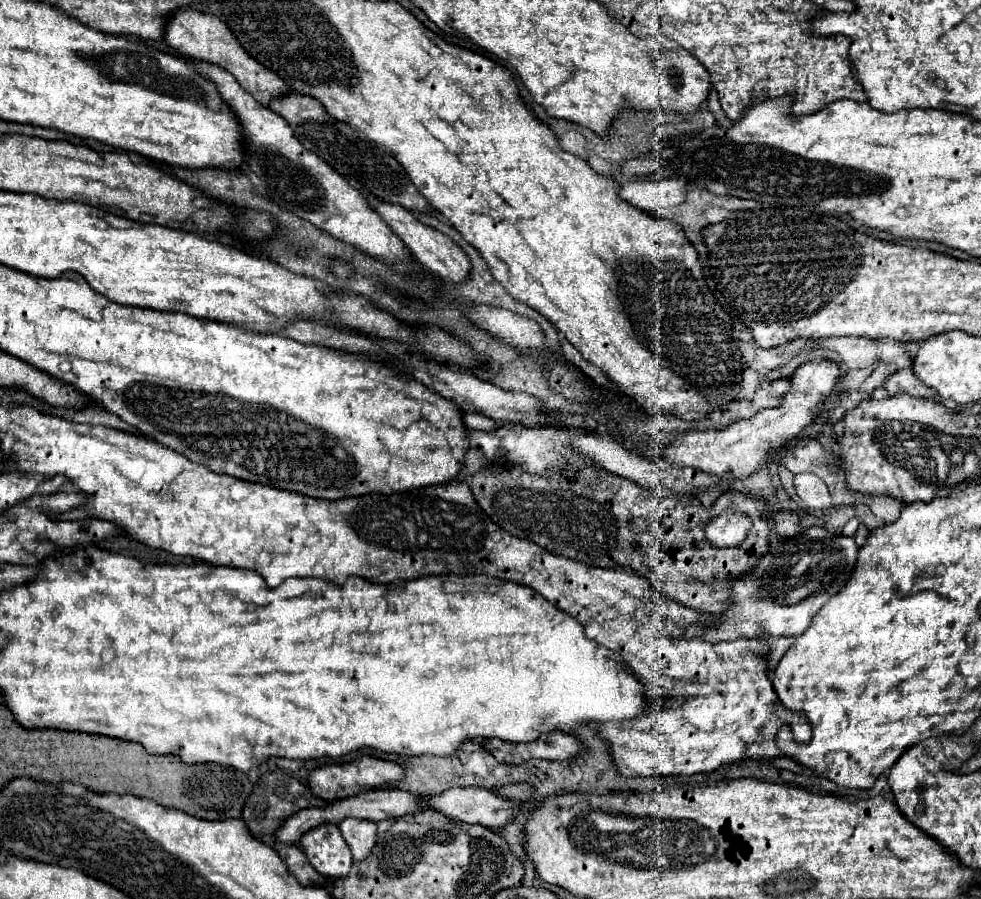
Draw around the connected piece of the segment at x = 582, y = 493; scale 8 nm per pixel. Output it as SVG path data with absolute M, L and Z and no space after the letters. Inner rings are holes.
M481 470L481 474L473 474L469 478L469 486L483 512L509 534L529 538L531 542L539 544L541 548L557 556L579 560L589 566L629 566L639 576L645 576L651 582L651 586L659 590L659 594L665 594L667 598L673 598L697 612L709 612L715 616L721 614L721 610L725 610L725 606L729 604L729 586L737 578L749 574L761 560L761 554L769 550L769 526L759 516L757 502L737 492L721 496L713 504L713 508L703 508L697 496L675 496L665 492L643 490L641 486L625 478L613 476L609 472L597 474L595 470L585 470L585 474L577 478L577 482L565 482L565 478L541 478L537 474L517 474L517 470ZM731 504L741 514L751 516L753 526L739 546L721 550L705 538L705 526L709 524L709 520L729 510Z

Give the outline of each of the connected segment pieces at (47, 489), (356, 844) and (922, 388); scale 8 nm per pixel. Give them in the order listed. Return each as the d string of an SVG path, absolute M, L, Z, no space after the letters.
M55 476L55 478L49 478L49 480L41 482L35 492L39 492L39 494L53 494L53 492L61 490L61 486L63 486L65 482L67 482L67 480L65 480L63 476Z
M345 818L339 824L339 830L343 834L343 840L349 844L355 860L363 860L375 846L375 840L377 840L377 824L375 822Z
M901 368L895 374L889 376L889 380L885 382L885 390L889 396L899 396L899 394L909 394L915 398L929 398L929 400L939 400L933 390L929 390L929 386L925 386L919 378L915 378L915 374L909 368Z

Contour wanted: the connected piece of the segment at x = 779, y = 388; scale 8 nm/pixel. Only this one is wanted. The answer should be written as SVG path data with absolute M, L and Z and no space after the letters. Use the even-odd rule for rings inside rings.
M777 380L777 382L771 382L765 384L765 386L759 388L753 398L753 407L756 411L764 408L777 407L781 403L781 398L790 388L789 380Z

